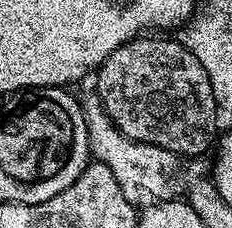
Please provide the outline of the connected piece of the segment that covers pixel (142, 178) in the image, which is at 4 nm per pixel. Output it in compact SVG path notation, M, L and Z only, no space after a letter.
M97 93L80 95L79 101L85 114L92 161L102 162L107 164L107 168L111 168L111 176L115 176L123 197L138 208L174 201L178 197L177 189L181 186L177 177L181 174L182 159L169 150L146 142L132 142L127 136L123 136L123 132L119 132L119 128L111 120Z

